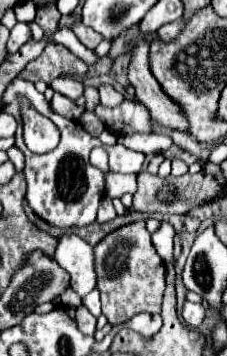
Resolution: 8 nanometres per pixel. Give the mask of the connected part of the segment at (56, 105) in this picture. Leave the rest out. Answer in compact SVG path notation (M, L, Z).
M59 94L53 96L51 108L53 108L53 112L57 112L57 114L61 114L65 118L71 118L71 120L79 120L81 114L85 112L83 108L77 108L77 104L73 100L67 100L65 96L59 96Z

